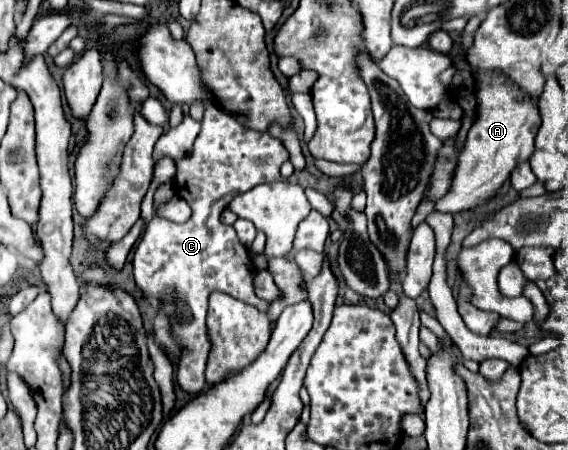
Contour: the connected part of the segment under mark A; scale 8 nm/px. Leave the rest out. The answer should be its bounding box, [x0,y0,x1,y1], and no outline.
[436,69,540,213]

